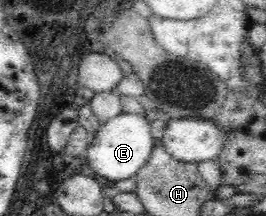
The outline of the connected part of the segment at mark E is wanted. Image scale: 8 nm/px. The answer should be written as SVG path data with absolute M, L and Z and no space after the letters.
M124 113L112 117L109 121L100 124L87 147L89 167L101 177L109 181L135 178L136 173L147 163L153 147L155 137L151 133L151 124L145 113Z

